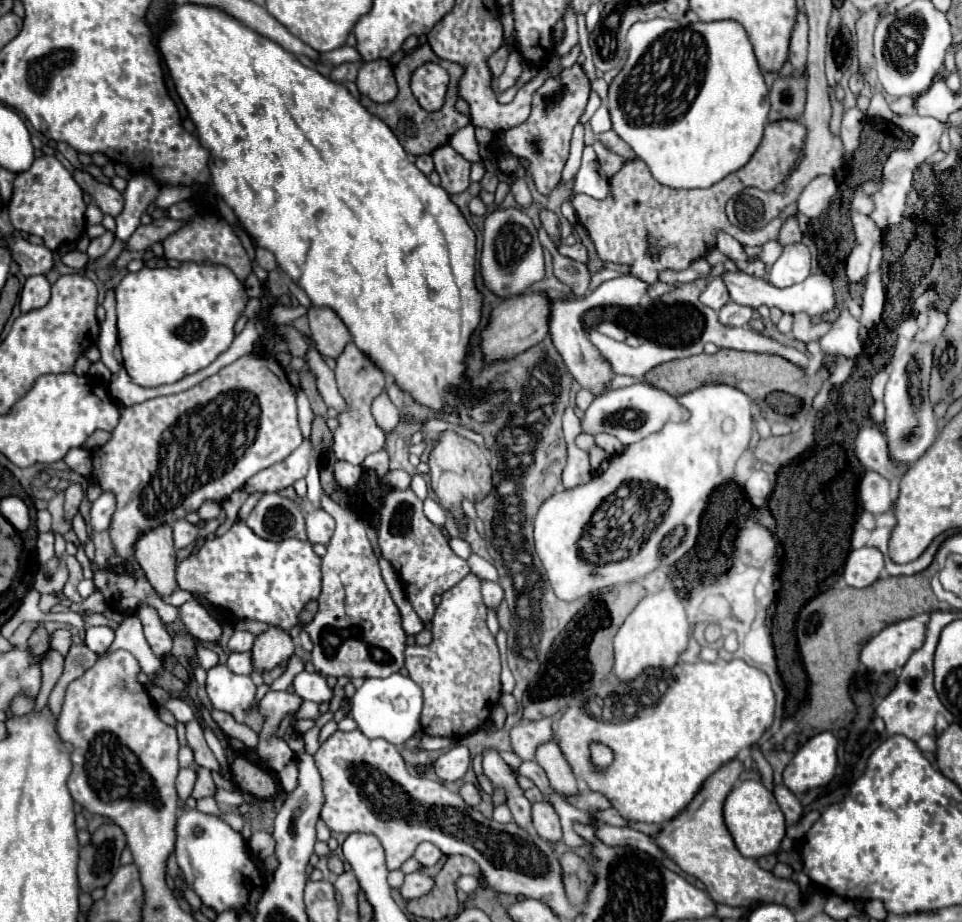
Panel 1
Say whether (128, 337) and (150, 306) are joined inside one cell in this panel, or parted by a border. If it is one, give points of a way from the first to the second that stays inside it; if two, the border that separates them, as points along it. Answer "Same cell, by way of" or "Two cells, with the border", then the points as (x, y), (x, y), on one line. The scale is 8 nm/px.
Same cell, by way of (141, 325)

